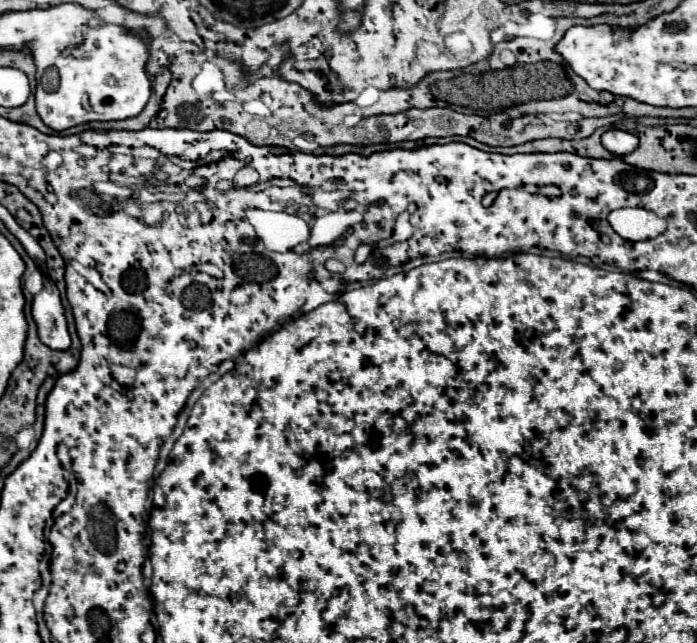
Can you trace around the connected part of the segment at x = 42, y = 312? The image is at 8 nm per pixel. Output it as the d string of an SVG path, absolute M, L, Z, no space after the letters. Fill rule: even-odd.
M47 275L43 277L43 293L33 297L31 313L37 323L39 339L47 347L61 351L69 349L71 337L67 331L67 319L65 319L65 309L61 305L61 295L55 283Z

